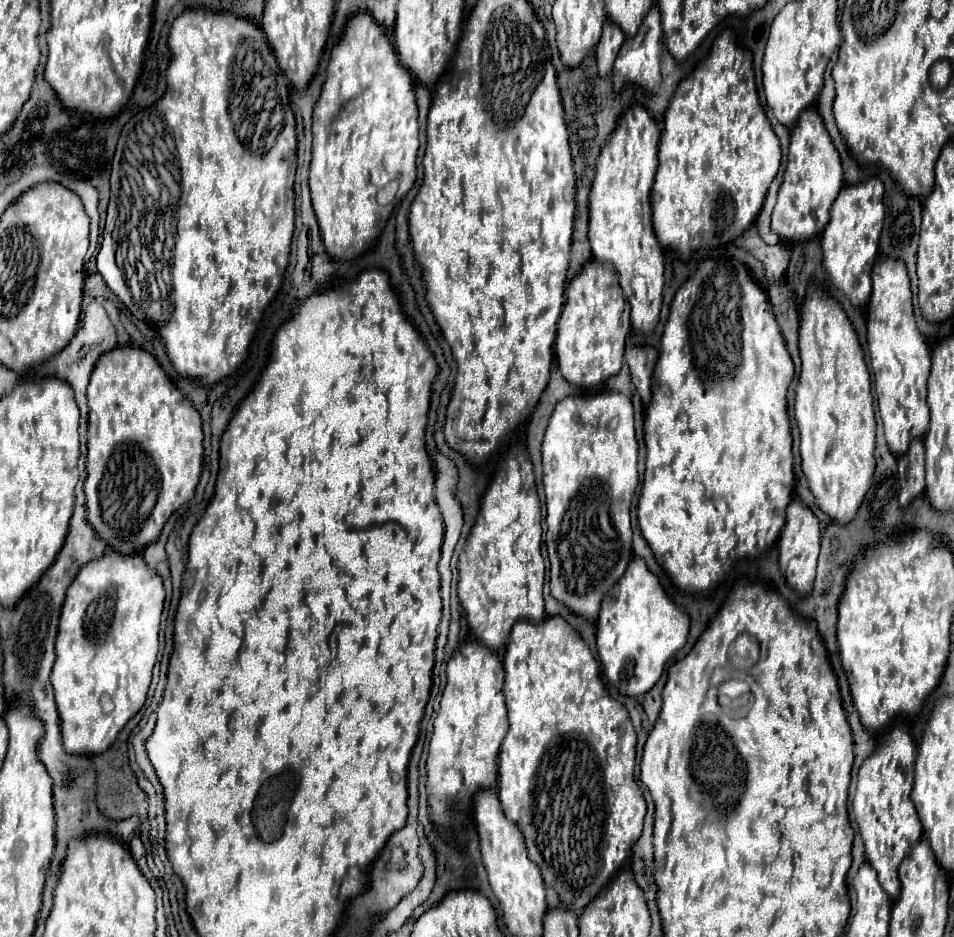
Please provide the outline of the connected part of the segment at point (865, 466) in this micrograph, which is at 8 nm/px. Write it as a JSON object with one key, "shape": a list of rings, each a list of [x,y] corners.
{"shape":[[[809,287],[799,319],[801,375],[795,395],[795,417],[801,433],[803,473],[817,507],[835,523],[851,523],[873,483],[875,473],[875,409],[871,379],[857,335],[839,303],[817,287]]]}

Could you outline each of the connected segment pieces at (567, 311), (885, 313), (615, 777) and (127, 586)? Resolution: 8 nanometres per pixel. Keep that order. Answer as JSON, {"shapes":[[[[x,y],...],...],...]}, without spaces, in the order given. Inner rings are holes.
{"shapes":[[[[589,261],[585,269],[573,277],[565,291],[565,307],[559,317],[555,353],[563,377],[571,385],[595,389],[609,377],[617,375],[623,365],[625,341],[631,331],[629,303],[611,265]]],[[[879,257],[873,269],[873,291],[867,305],[867,341],[885,439],[889,449],[901,455],[929,427],[927,377],[931,371],[931,353],[915,325],[907,269],[903,269],[901,261],[891,261],[891,257]]],[[[547,617],[535,625],[515,623],[503,665],[509,731],[499,753],[499,801],[507,819],[523,833],[527,853],[539,867],[545,885],[559,893],[565,909],[579,913],[627,863],[631,847],[643,831],[647,803],[633,775],[637,733],[627,709],[609,697],[601,683],[591,649],[563,617]]],[[[107,553],[101,559],[83,565],[75,581],[69,585],[59,619],[57,659],[51,671],[67,753],[93,755],[107,751],[125,723],[143,707],[157,657],[163,601],[165,589],[161,577],[149,569],[139,555],[123,557],[119,553]]]]}

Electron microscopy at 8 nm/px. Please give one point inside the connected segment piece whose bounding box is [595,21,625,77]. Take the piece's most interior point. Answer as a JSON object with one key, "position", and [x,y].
{"position":[612,39]}

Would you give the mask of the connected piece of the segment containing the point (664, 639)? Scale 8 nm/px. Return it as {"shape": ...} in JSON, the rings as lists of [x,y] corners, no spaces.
{"shape":[[[635,557],[627,567],[627,573],[621,577],[619,585],[615,585],[613,597],[603,599],[603,609],[597,619],[597,651],[603,663],[605,677],[623,695],[629,697],[645,695],[663,675],[665,663],[685,645],[687,633],[689,633],[689,615],[667,597],[659,579],[647,569],[645,561]]]}

